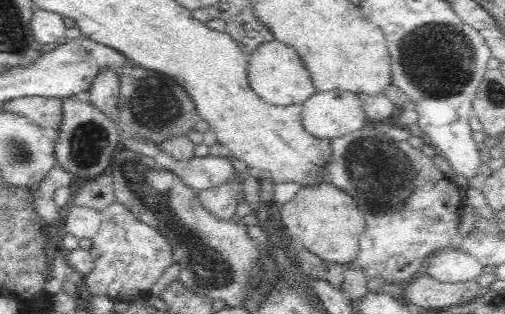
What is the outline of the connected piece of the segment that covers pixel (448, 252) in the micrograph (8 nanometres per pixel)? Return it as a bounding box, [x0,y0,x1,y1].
[423,245,484,283]

